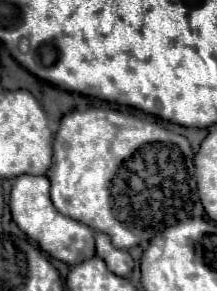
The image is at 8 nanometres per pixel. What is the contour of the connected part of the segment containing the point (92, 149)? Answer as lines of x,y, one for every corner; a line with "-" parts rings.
87,109
83,113
65,115
53,141
53,165
47,171
47,179
51,181
51,201
57,211
95,231
107,233
117,249
131,249
141,241
149,241
165,227
187,221
197,199
189,141
155,121
117,109

